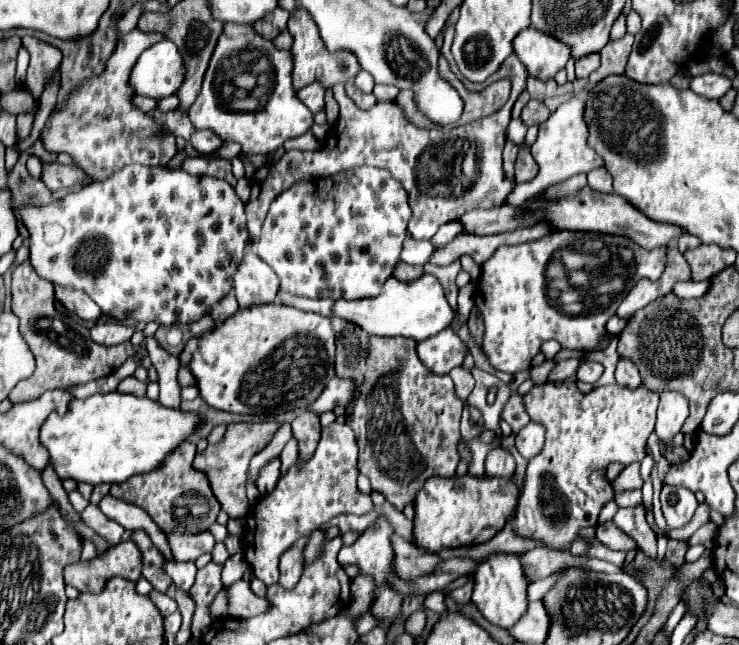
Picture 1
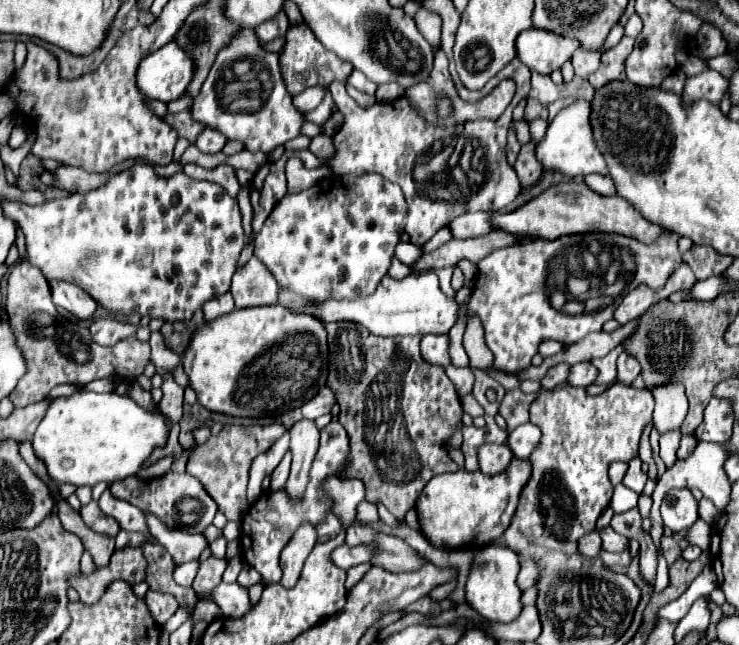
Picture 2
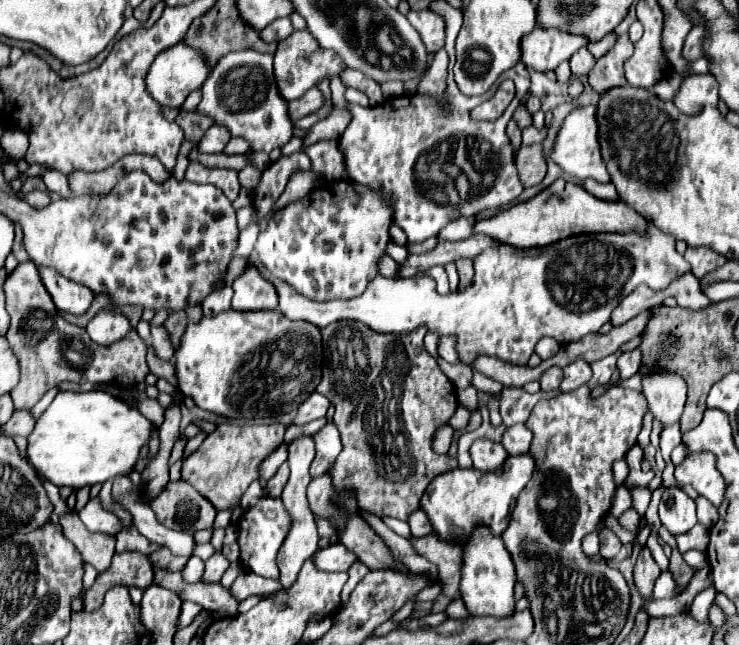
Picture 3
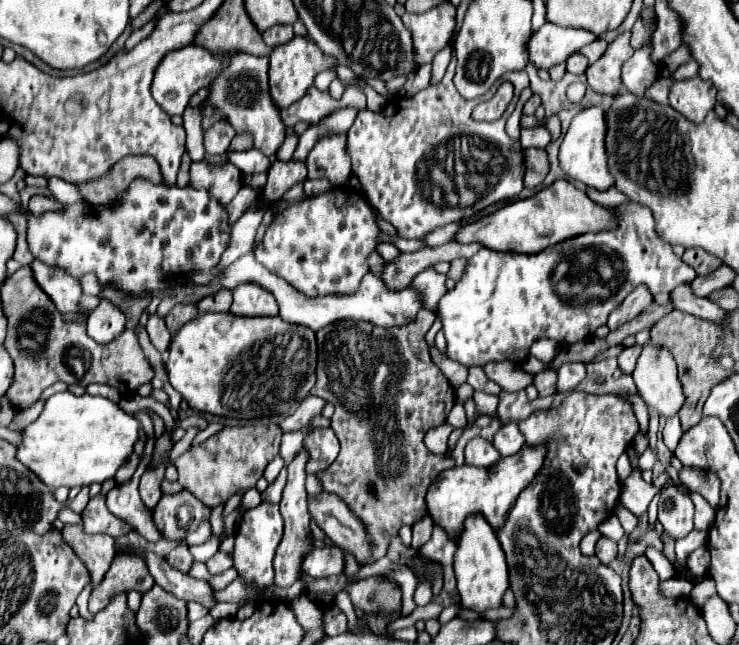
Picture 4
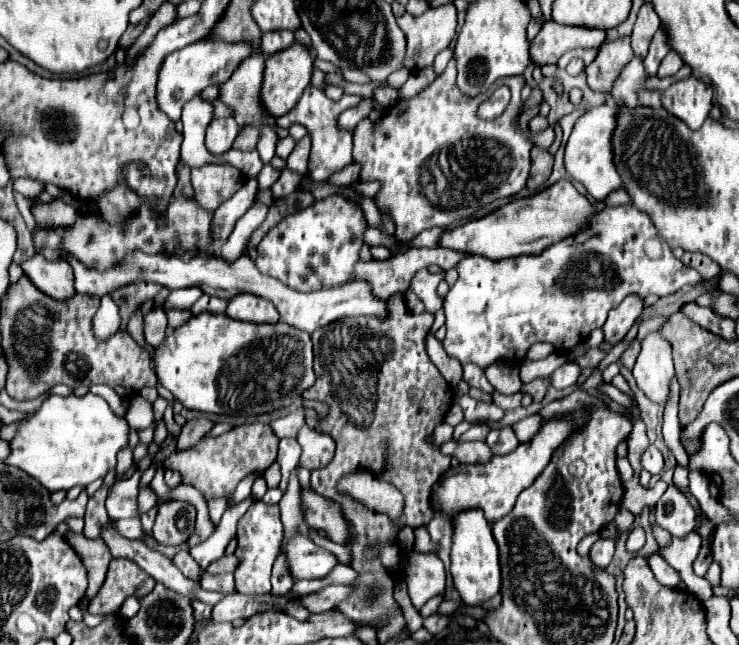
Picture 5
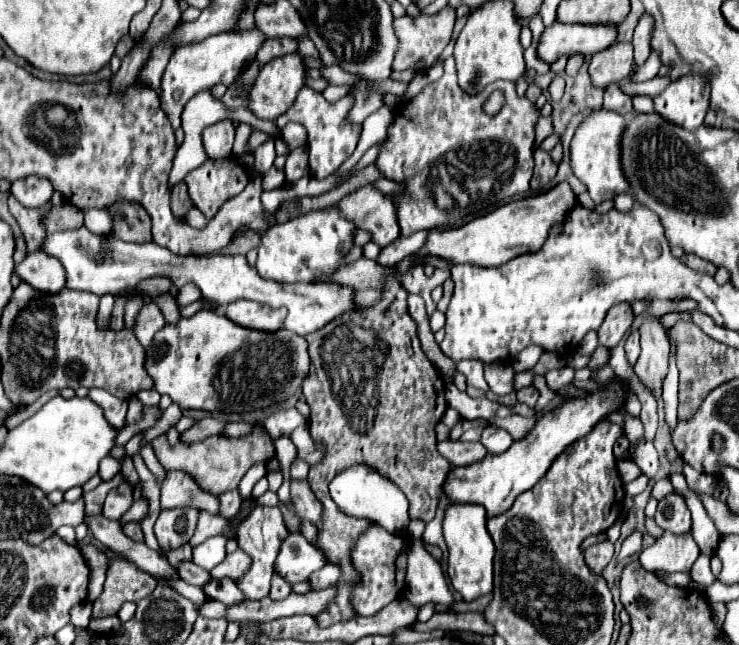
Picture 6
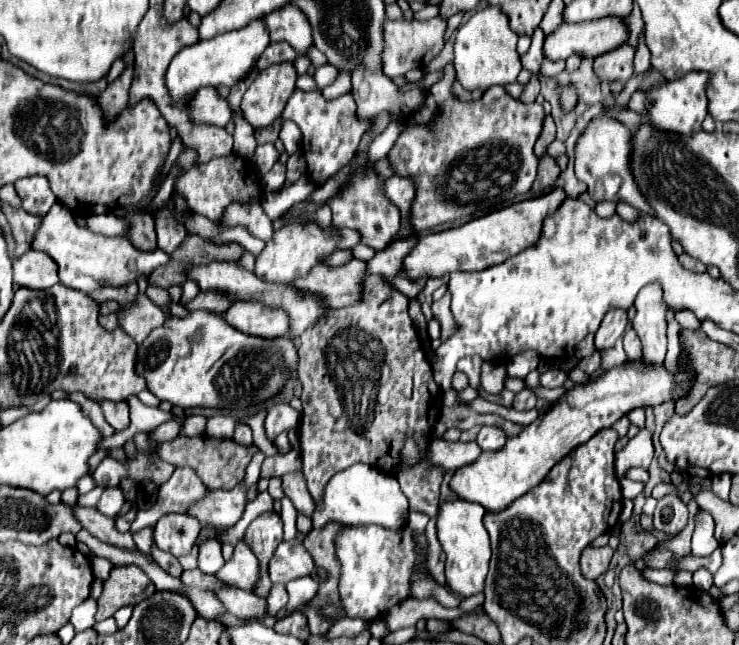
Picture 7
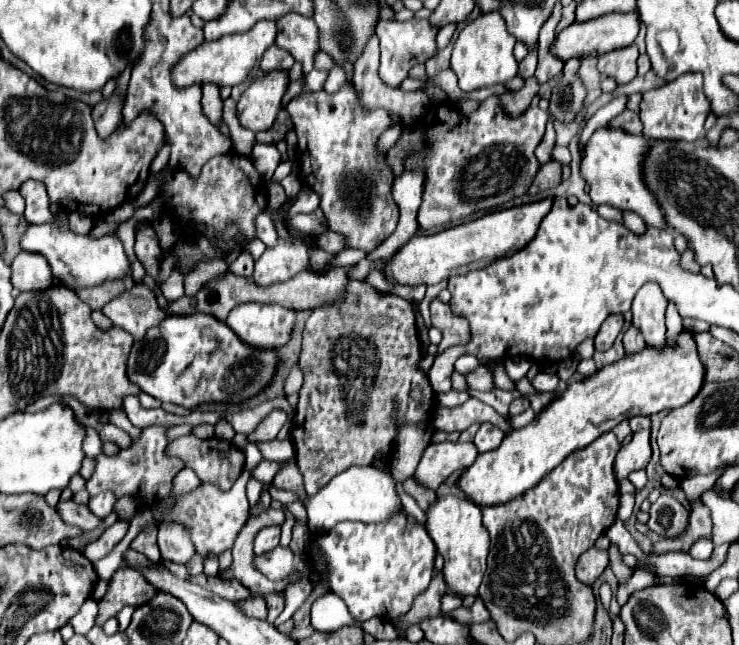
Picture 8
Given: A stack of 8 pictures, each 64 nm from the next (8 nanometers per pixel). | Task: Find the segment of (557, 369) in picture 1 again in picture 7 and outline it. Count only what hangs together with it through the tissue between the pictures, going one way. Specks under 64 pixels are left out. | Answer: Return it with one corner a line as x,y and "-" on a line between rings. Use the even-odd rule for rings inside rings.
524,388
522,392
516,394
516,398
514,398
514,408
516,410
530,410
534,406
536,406
536,394
534,394
534,390

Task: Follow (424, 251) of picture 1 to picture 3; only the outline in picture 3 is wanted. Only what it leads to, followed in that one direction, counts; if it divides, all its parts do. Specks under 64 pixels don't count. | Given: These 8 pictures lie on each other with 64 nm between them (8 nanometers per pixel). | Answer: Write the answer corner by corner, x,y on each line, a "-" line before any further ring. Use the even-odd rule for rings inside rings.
390,242
390,244
388,244
388,248
386,248
386,254
390,254
392,258
396,258
396,260
402,264
402,262
406,262
404,258
406,258
410,252
408,252
408,248
406,248
406,246
398,246
398,244

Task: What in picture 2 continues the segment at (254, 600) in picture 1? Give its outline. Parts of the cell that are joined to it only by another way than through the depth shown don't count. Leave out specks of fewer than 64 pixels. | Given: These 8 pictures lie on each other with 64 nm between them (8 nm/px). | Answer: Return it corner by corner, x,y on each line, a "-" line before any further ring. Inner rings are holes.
232,582
232,584
220,584
220,588
216,588
216,592
212,592
212,596
208,600
214,600
224,616
230,616
230,618
240,618
244,616
252,606
252,600
248,596
248,588
246,586
240,586
238,582

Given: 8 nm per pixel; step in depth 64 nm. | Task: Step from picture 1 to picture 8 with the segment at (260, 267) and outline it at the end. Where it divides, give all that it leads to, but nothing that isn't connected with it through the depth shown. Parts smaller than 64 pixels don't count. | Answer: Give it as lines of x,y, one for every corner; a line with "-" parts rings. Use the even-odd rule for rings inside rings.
240,304
236,306
226,324
240,336
244,342
258,348
280,348
288,342
296,314
280,304

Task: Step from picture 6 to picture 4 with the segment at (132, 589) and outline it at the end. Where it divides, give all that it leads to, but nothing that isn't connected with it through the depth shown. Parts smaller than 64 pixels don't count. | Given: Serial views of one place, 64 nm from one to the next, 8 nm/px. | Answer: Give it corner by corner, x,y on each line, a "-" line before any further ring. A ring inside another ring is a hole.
116,554
104,580
92,590
88,610
90,614
100,612
100,608
104,608
104,604
108,604
110,596
114,596
116,592
138,590
140,594
144,594
152,586
154,586
154,578
150,576
144,558
136,554

